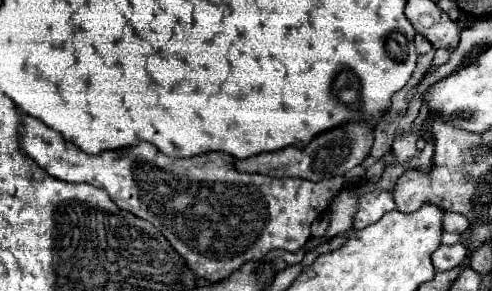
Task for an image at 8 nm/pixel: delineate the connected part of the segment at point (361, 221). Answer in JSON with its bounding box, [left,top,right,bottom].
[354,190,396,230]

